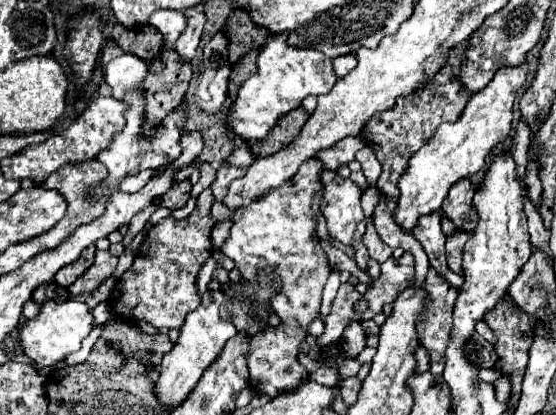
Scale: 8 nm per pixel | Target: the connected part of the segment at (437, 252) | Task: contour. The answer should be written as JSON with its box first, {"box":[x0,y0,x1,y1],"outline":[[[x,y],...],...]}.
{"box":[412,213,464,289],"outline":[[[430,213],[426,217],[420,217],[418,225],[412,229],[412,235],[424,247],[430,259],[430,267],[434,267],[450,285],[456,285],[460,289],[464,279],[460,275],[454,275],[454,271],[450,271],[450,267],[446,265],[446,253],[444,253],[446,237],[440,229],[440,213]]]}

